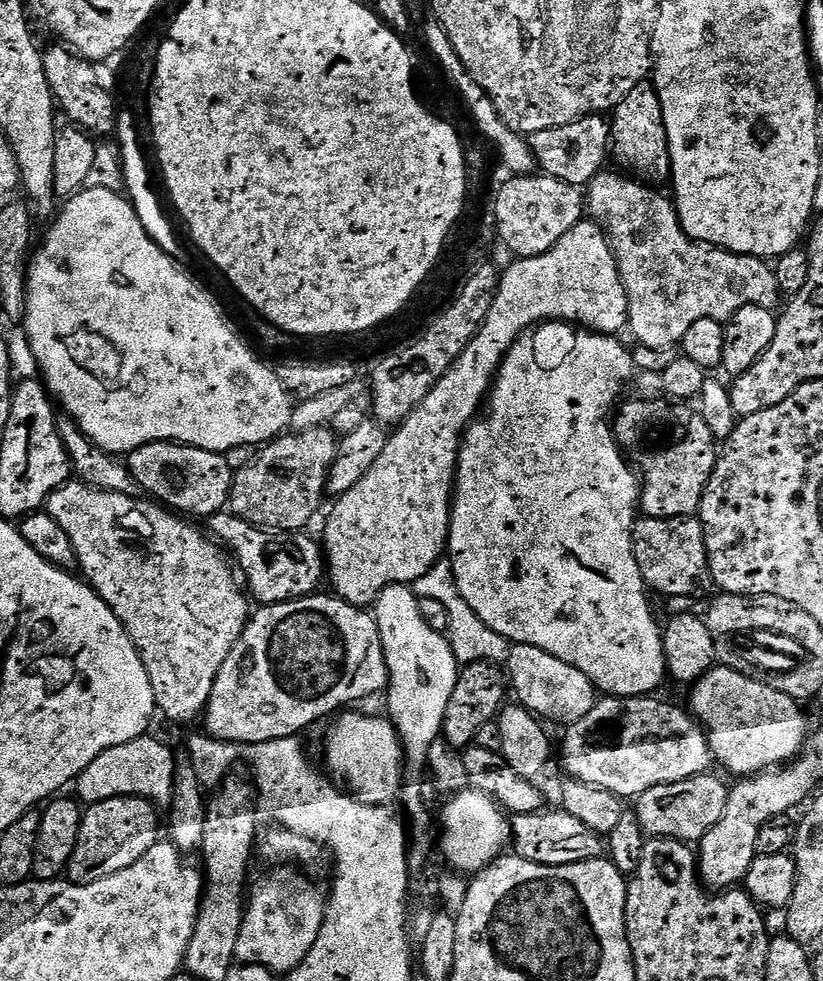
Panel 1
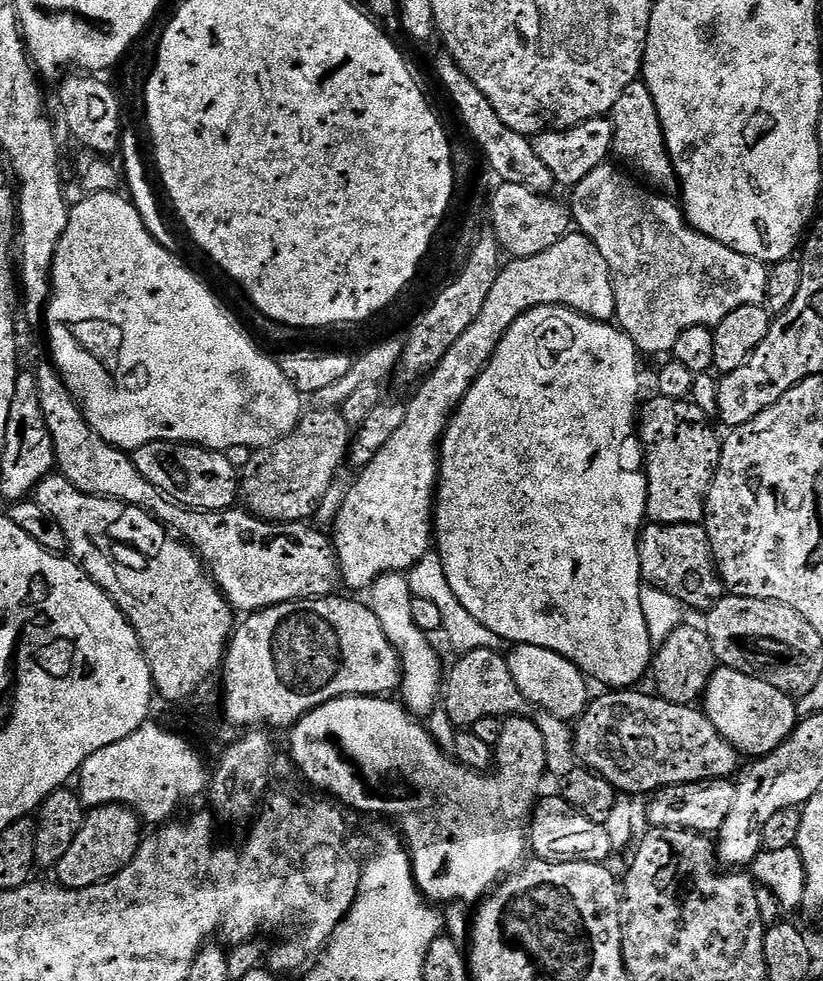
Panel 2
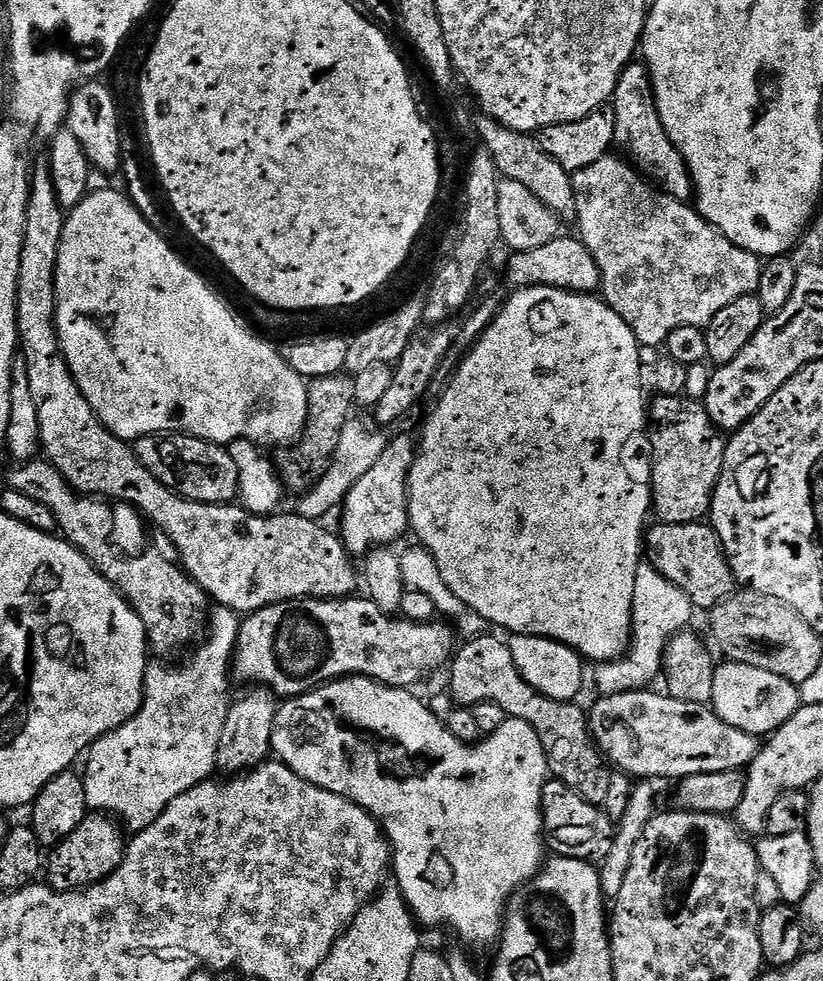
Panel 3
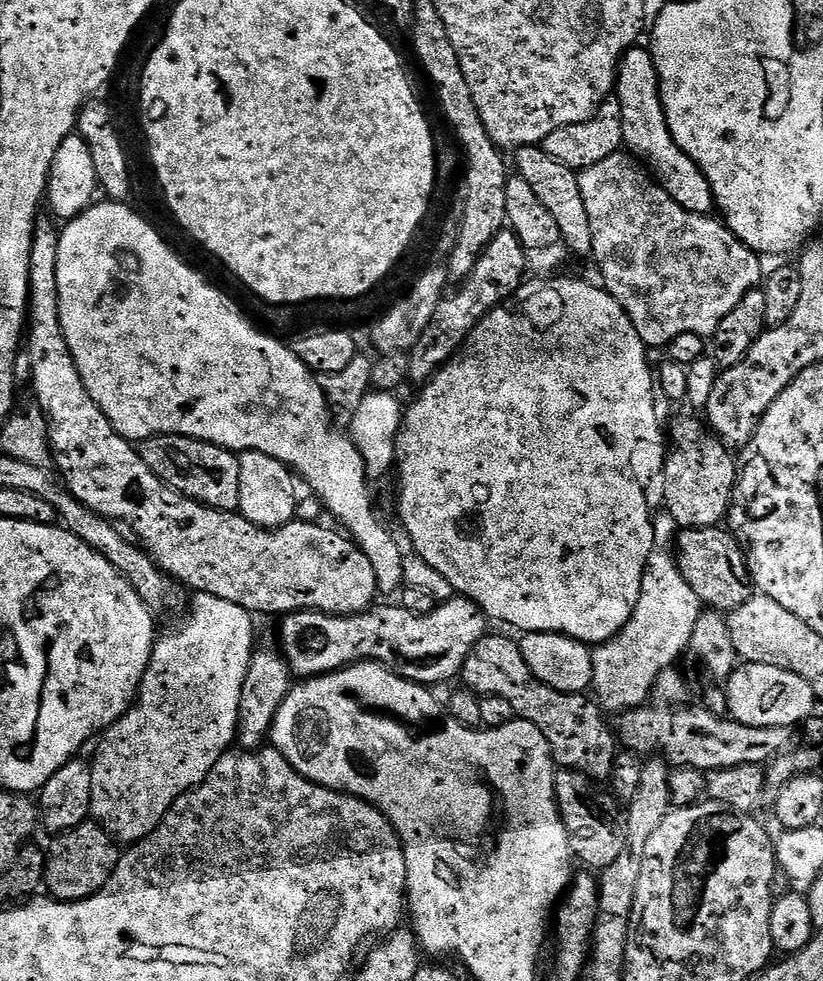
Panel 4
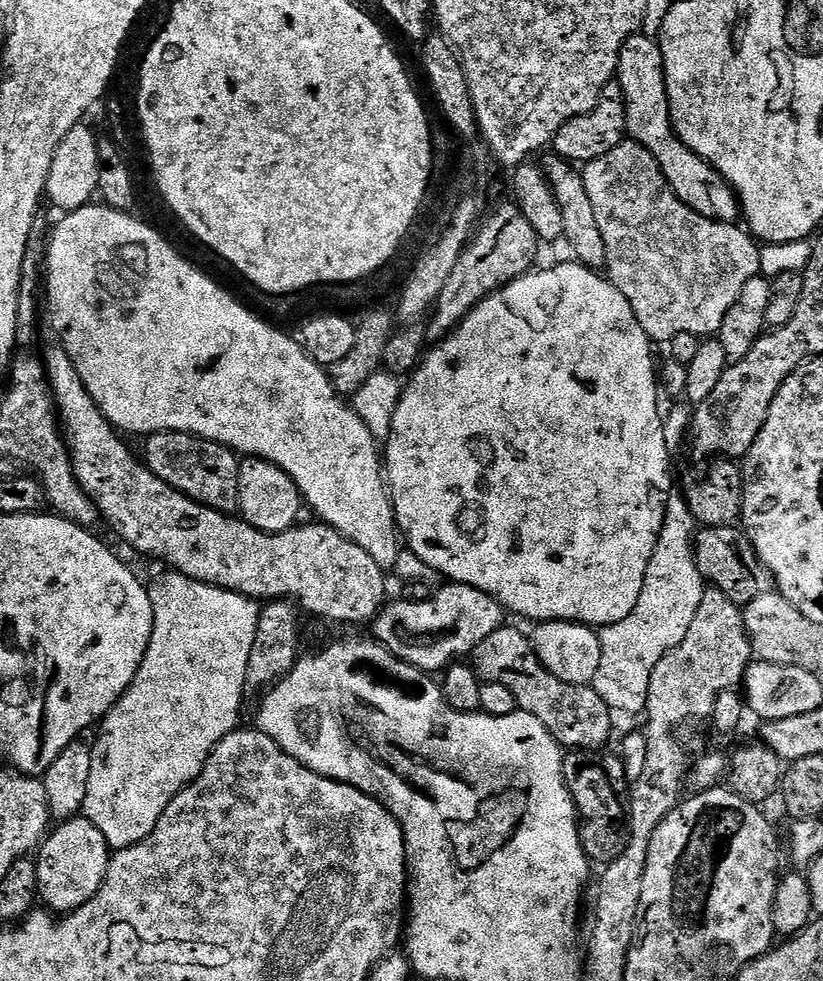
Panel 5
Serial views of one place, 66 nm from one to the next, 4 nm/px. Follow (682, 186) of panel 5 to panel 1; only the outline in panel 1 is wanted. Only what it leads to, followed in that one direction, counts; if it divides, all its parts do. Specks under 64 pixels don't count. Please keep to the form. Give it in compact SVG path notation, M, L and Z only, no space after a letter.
M645 82L634 86L634 90L630 90L630 94L626 94L626 98L622 98L622 102L615 105L610 123L612 125L611 159L613 161L616 159L621 164L619 167L629 177L649 186L667 185L672 175L670 146L662 118L662 102L658 102L658 94L653 84Z

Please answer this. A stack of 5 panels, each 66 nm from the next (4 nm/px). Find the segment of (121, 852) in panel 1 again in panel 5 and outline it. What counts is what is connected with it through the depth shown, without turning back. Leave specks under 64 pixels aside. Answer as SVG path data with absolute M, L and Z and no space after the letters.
M73 818L57 823L49 831L44 843L38 849L38 855L35 857L36 869L38 870L38 886L40 887L39 899L43 903L45 900L49 904L47 907L53 913L76 912L83 904L90 902L94 898L94 894L98 894L98 890L108 873L109 859L108 843L102 834L102 830L98 830L98 826L94 826L89 820L83 818Z

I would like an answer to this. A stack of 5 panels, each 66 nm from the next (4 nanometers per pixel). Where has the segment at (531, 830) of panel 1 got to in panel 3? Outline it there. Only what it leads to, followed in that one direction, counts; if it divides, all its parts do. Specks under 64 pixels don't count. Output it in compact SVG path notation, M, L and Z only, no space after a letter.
M552 778L544 785L540 809L544 815L543 835L546 837L547 847L555 855L589 862L603 862L608 857L612 849L614 821L608 817L603 807L586 802L578 794L574 794L570 786Z

